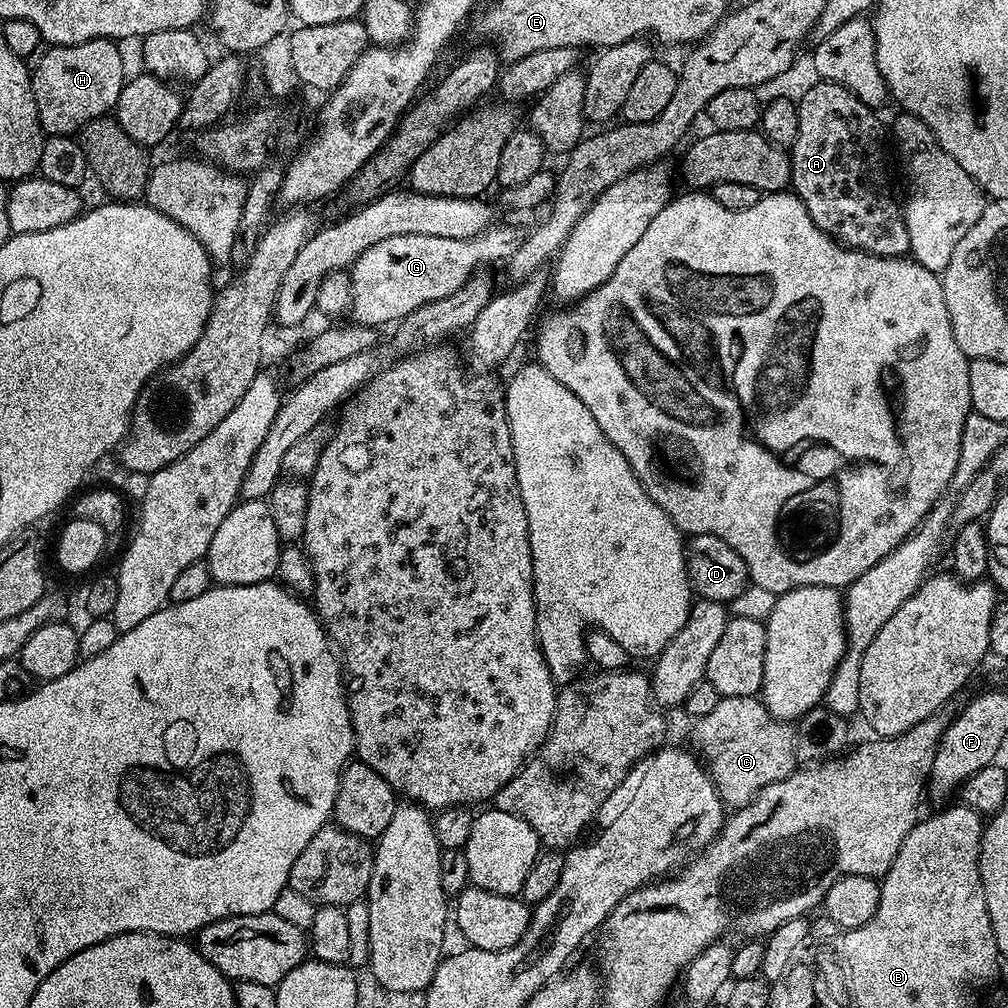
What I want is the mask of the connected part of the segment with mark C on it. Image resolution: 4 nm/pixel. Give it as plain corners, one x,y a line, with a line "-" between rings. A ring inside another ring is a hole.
721,696
710,714
697,719
692,725
695,751
702,757
721,800
729,809
746,806
766,786
782,782
798,767
796,733
791,723
774,718
763,699
756,696

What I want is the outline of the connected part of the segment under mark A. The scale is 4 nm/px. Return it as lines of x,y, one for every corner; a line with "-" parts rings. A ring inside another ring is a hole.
823,79
801,96
796,109
798,138
790,149
790,188
796,193
802,206
806,206
814,226
818,226
833,240
840,241
845,248
856,248
875,256
907,257
911,246
910,236
907,234
901,201
896,201
896,192
892,189
892,172
888,169
890,144
888,140
888,144
884,141
884,128
876,117
877,113
850,90

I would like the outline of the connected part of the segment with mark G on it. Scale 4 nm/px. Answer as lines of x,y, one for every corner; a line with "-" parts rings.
502,224
498,228
489,226
482,234
469,240
462,238
430,238
430,234
398,234
380,242
374,242
357,258
350,269
352,280
352,302
350,316
357,324
371,328
395,325
406,318
418,306
426,306
438,298
454,294
474,273
487,269
487,264
506,262
522,246
526,232
516,224

